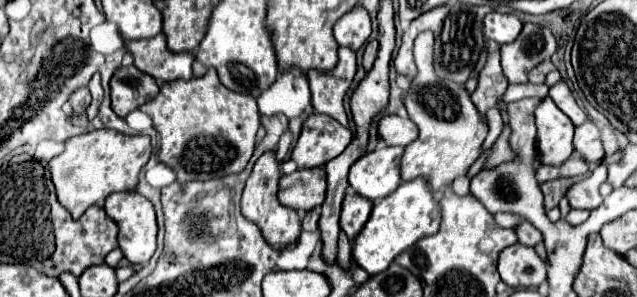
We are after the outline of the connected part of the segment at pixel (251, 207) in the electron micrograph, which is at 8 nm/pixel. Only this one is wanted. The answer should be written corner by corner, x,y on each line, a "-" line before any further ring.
264,152
254,168
252,168
252,174
246,182
246,188
244,188
244,194
242,194
242,214
256,222
260,226
260,230
264,232
264,238
268,240
268,244
272,244
274,248
284,248
288,246
290,242
294,242
298,236
300,236
300,218
296,214
296,210
292,208
284,208
278,200
278,182
282,178
282,172
280,172
280,162
276,158
274,152

